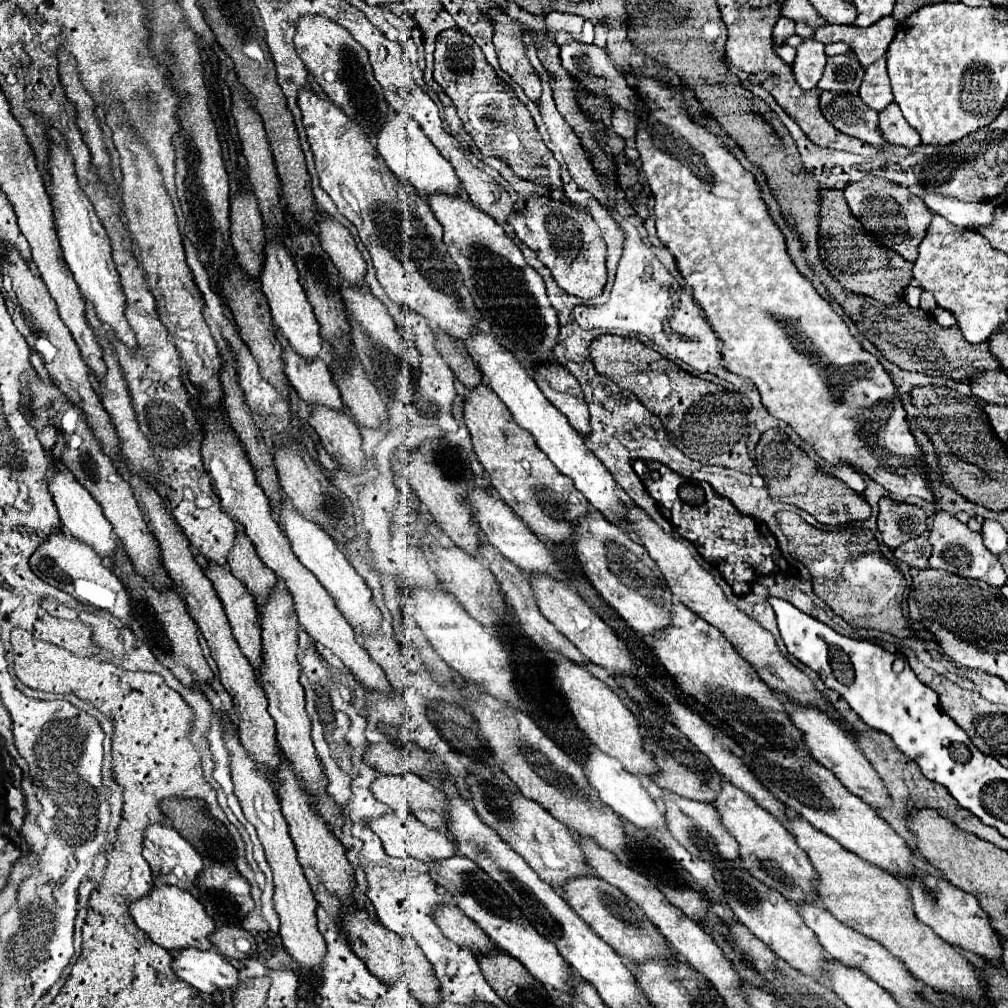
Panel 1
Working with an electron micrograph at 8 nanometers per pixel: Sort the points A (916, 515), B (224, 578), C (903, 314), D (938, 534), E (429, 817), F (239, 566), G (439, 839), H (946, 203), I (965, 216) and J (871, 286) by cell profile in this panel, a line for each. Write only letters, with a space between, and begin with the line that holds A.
A
B
C
D
E
F
G
H I
J

